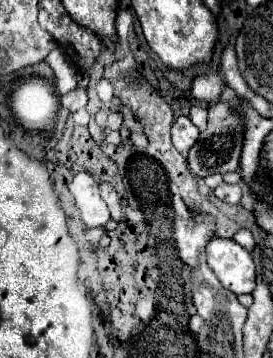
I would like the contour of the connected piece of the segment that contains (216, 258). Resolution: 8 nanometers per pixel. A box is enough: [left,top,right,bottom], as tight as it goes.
[207,236,255,294]

